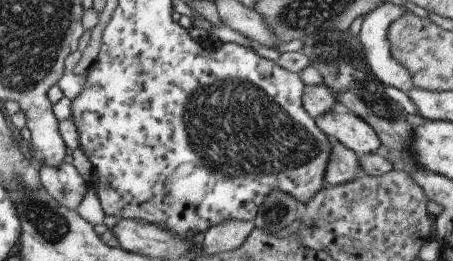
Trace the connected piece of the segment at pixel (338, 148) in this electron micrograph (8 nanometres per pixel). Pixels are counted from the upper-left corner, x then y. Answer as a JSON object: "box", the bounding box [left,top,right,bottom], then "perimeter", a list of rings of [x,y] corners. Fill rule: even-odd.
{"box":[322,140,358,186],"perimeter":[[[330,140],[330,155],[326,161],[326,173],[322,175],[323,186],[346,185],[358,177],[358,158],[338,141]]]}

